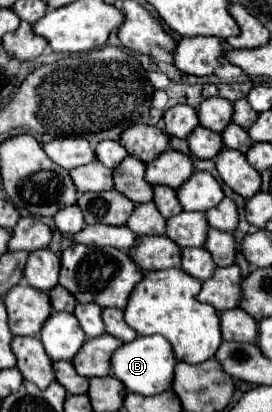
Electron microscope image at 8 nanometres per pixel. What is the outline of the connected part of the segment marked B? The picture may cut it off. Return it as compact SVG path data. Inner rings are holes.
M150 335L150 337L136 337L130 343L124 343L112 357L112 375L120 379L128 391L140 393L140 395L158 395L172 387L174 381L174 365L176 355L168 339L162 335Z

